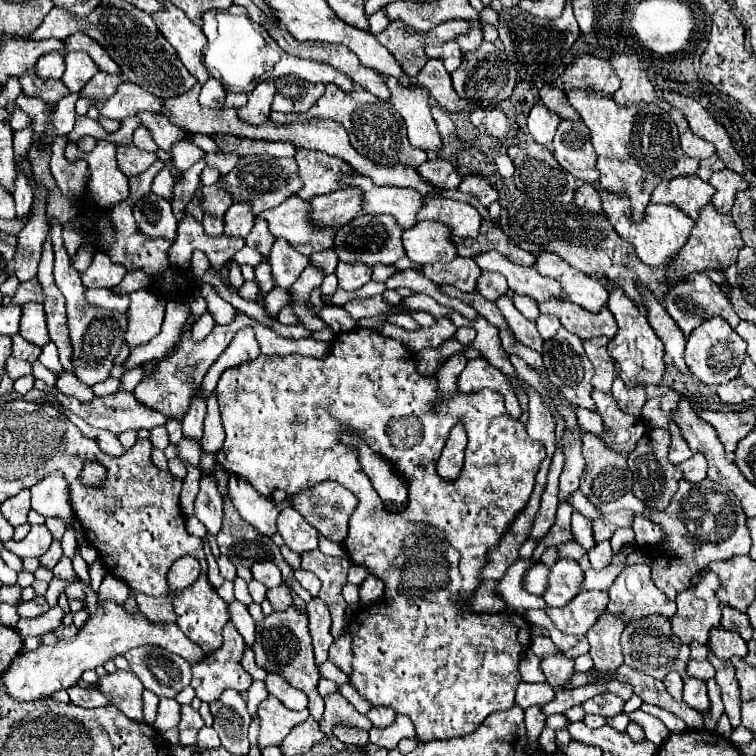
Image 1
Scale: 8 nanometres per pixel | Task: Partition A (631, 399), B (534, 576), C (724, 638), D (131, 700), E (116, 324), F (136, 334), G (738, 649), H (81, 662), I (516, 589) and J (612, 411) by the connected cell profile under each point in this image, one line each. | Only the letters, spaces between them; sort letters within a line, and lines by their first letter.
A
B
C G
D
E
F
H
I
J

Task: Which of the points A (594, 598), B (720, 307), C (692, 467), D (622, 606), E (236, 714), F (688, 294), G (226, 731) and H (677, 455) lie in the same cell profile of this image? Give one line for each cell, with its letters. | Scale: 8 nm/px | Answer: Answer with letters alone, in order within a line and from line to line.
A
B F
C
D
E G
H

